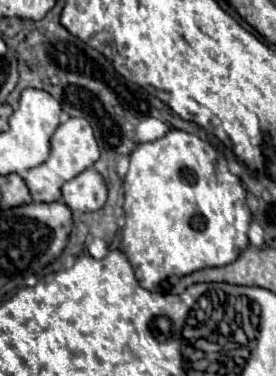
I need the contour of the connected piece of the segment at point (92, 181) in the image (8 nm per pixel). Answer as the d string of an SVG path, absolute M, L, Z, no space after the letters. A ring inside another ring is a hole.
M85 169L61 187L61 199L71 211L99 211L107 199L107 185L95 169Z

